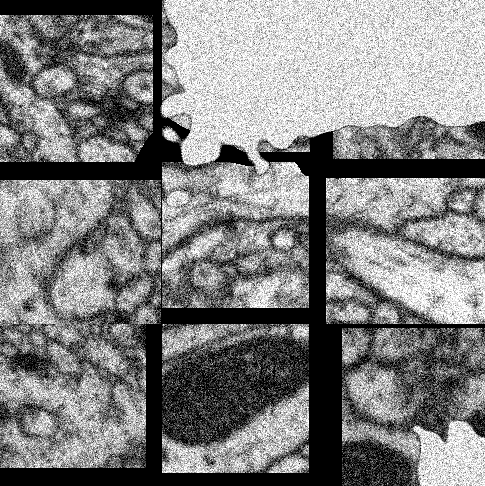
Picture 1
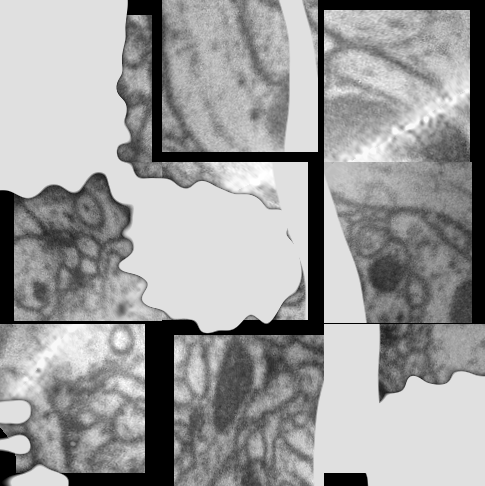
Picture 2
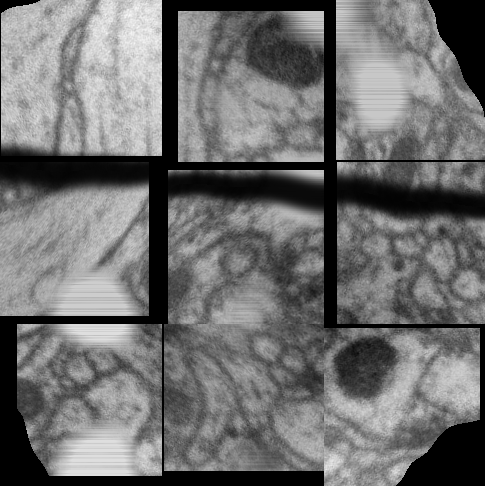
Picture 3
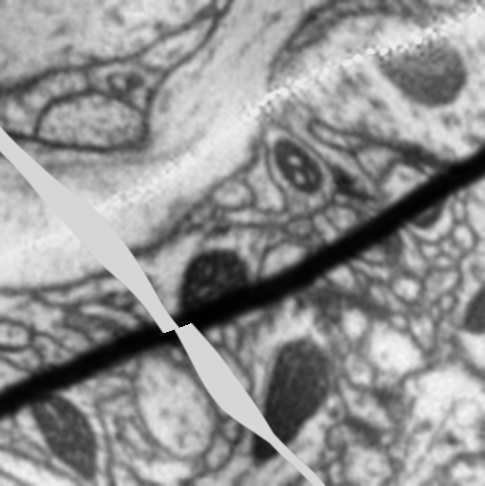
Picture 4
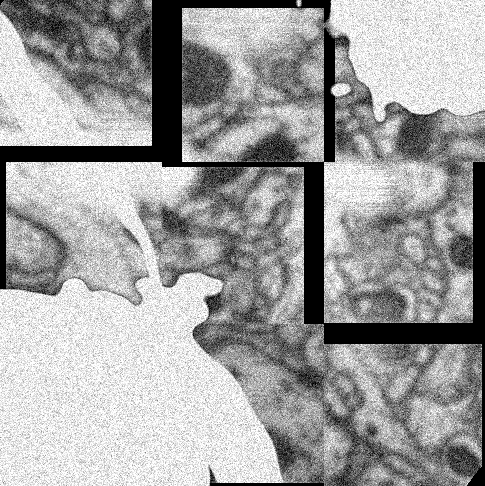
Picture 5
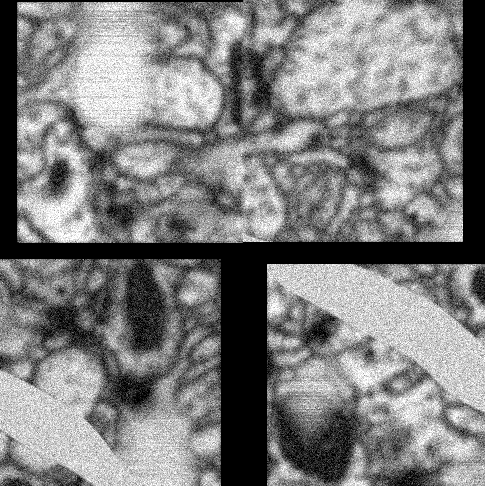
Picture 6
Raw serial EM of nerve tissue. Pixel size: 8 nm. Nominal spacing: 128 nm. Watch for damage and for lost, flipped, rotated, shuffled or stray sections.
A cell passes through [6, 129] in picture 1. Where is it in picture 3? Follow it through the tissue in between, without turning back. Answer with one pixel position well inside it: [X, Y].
[470, 284]

